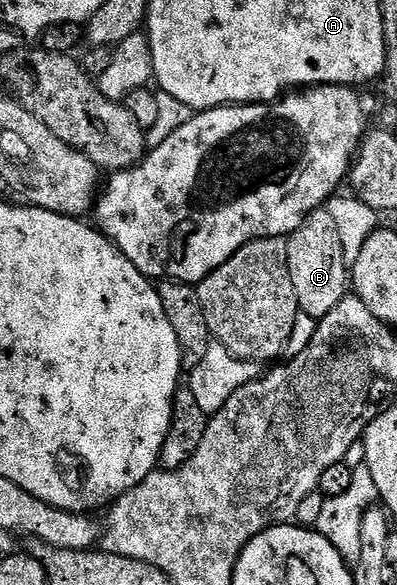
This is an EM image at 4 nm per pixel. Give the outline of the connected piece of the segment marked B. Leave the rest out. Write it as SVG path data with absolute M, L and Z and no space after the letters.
M325 207L310 213L294 233L290 233L289 270L295 283L295 295L302 314L314 319L334 312L351 285L351 269L347 264L339 229Z

